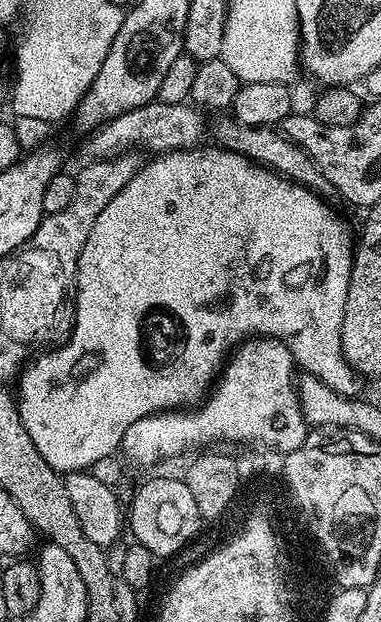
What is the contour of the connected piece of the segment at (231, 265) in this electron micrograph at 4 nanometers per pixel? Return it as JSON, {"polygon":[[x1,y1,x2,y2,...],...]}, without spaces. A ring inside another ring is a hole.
{"polygon":[[222,147,201,148,160,152,154,158,156,161,151,161,148,165,147,162,140,164,133,179,129,179,129,183,125,183,125,187,113,195,105,211,97,215,93,231,89,231,89,239,85,239,85,247,75,272,75,325,71,328,71,336,58,347,40,352,43,354,19,377,17,404,21,423,25,423,25,431,29,431,29,439,33,439,45,463,49,463,49,467,53,467,60,475,82,473,90,470,98,460,112,456,122,446,125,431,133,427,137,419,200,404,218,378,229,351,252,337,273,337,286,345,296,366,306,376,321,379,321,383,333,387,333,391,346,397,354,397,360,392,360,378,347,364,341,351,341,323,351,282,353,233,351,237,350,231,343,226,342,219,314,190,280,176,274,169,251,161,243,154]]}

